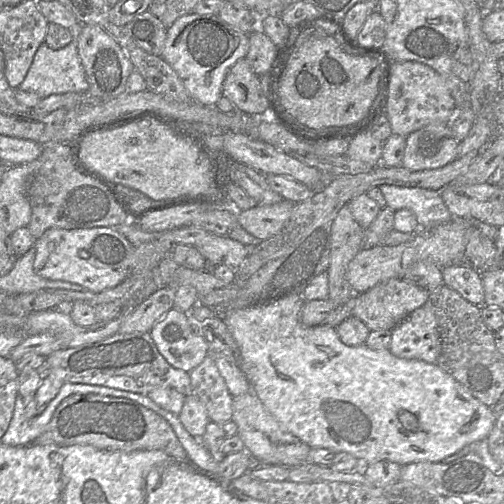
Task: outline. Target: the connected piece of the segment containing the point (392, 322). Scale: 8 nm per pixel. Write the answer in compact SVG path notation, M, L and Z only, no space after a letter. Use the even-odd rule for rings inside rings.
M391 278L363 293L354 295L352 316L360 319L370 331L392 330L407 315L422 307L429 294L423 288L403 278Z

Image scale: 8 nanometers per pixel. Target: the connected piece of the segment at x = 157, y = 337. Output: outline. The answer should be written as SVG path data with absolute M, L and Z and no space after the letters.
M171 309L149 333L158 352L173 368L189 373L208 356L208 343L188 313Z

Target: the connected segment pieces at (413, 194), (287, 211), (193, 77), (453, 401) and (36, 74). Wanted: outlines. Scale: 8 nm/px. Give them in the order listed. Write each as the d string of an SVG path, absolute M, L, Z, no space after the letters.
M387 184L381 185L379 188L387 206L395 211L400 209L412 211L420 229L432 228L446 223L452 218L439 191Z
M281 200L273 205L256 205L251 209L237 212L237 221L247 232L263 241L278 234L290 219L297 204Z
M190 13L183 15L173 22L173 24L168 28L167 37L164 44L164 49L161 58L164 59L177 73L179 78L182 80L188 93L196 102L204 106L215 106L222 95L222 85L228 70L239 60L245 58L249 50L249 34L238 31L233 28L225 21L223 21L218 15L199 15L196 13Z
M292 294L263 305L226 309L222 312L222 319L238 346L239 367L249 380L250 389L281 426L301 442L310 448L325 448L334 453L349 453L357 458L362 463L360 467L363 467L365 464L382 460L392 461L401 466L416 462L442 462L464 446L488 438L497 418L492 407L473 397L463 385L444 372L437 363L431 364L421 360L399 358L394 356L388 348L373 349L367 347L365 343L358 346L347 346L339 339L336 327L329 325L307 326L302 322L301 310L304 301L302 295Z
M76 41L58 50L41 44L19 89L35 92L41 98L68 92L87 92L89 84Z

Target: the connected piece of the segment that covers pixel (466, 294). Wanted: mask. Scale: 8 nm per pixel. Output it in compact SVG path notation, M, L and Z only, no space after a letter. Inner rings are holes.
M456 264L441 269L444 285L455 290L468 302L483 306L484 288L480 274L469 266Z

